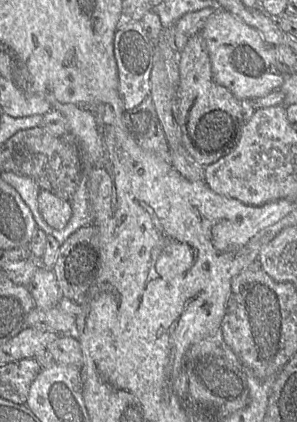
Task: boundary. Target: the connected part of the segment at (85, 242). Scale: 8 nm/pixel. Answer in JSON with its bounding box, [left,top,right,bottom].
[52,224,100,305]

